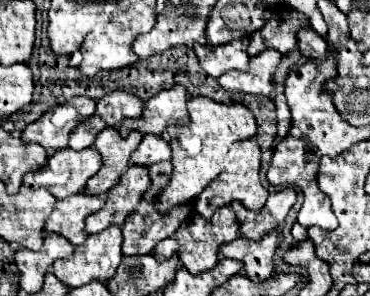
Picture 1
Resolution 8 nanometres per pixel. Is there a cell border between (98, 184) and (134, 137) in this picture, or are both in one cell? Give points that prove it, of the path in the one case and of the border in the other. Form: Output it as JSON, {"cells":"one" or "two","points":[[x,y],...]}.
{"cells":"one","points":[[115,161]]}

